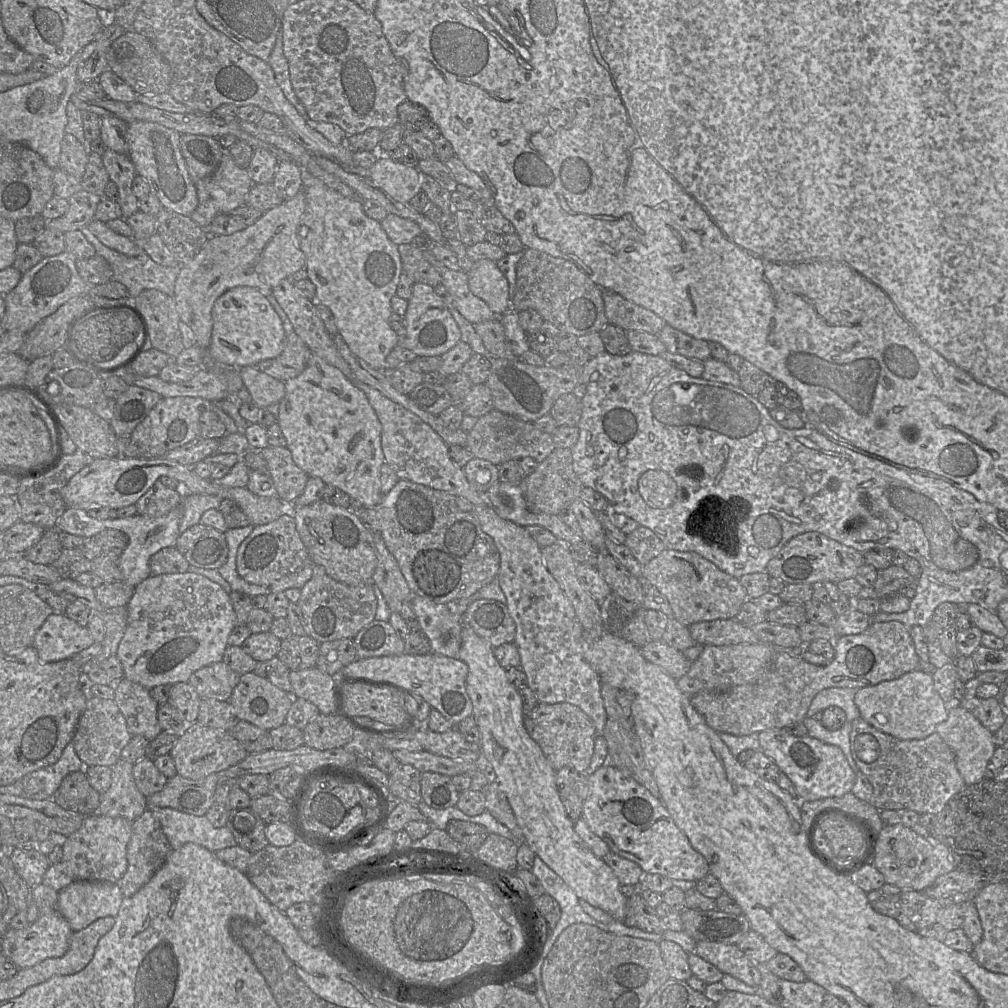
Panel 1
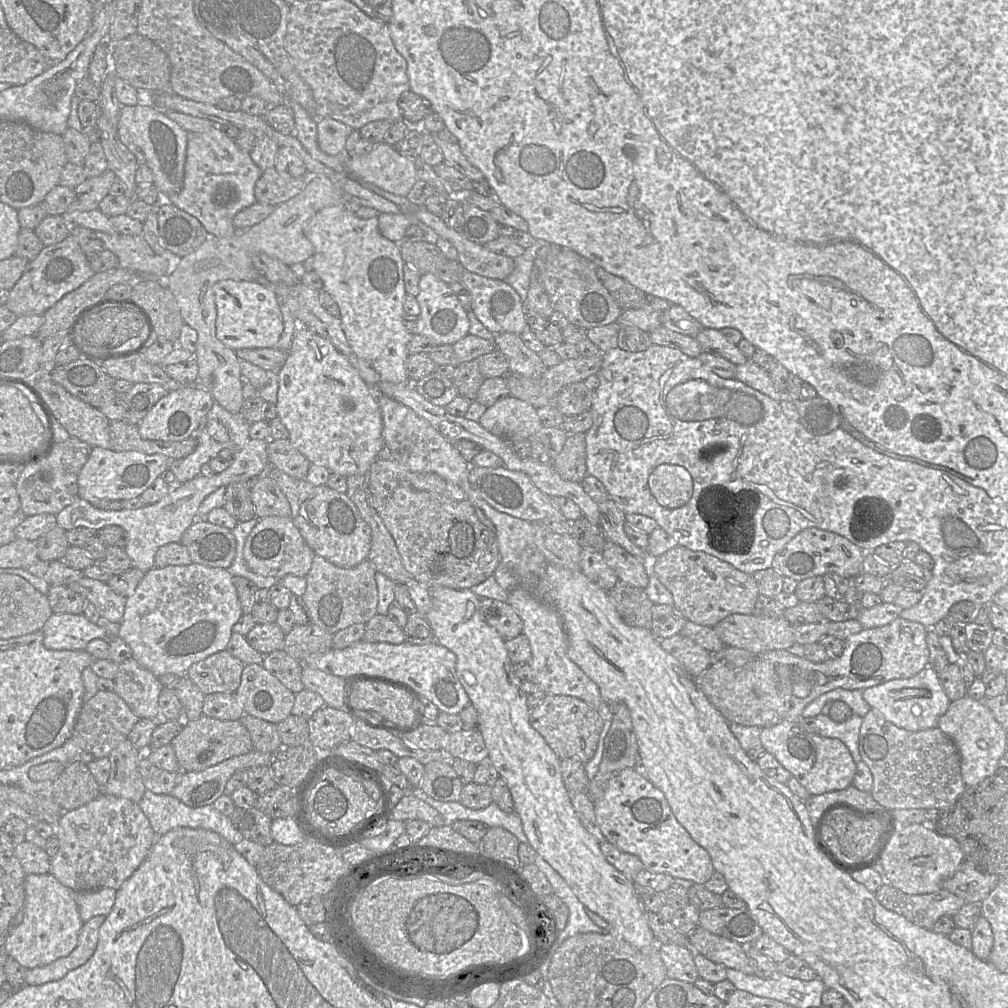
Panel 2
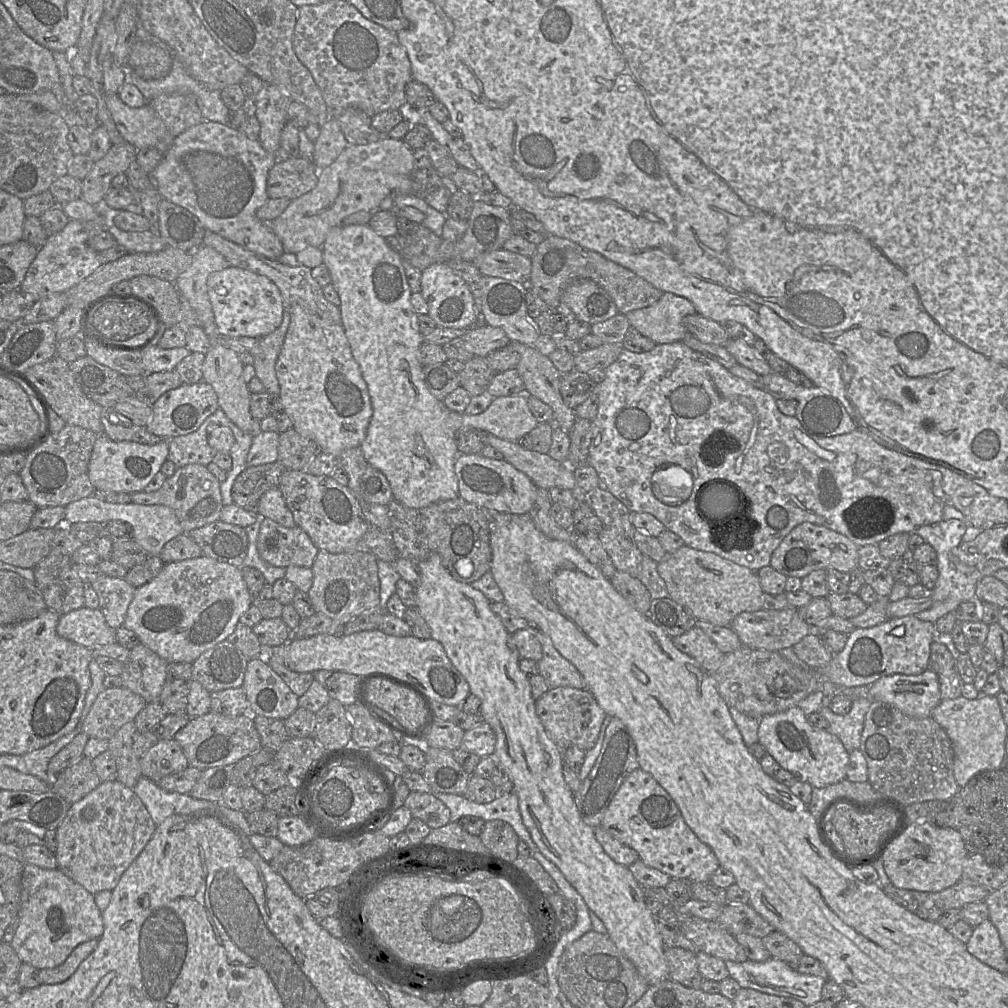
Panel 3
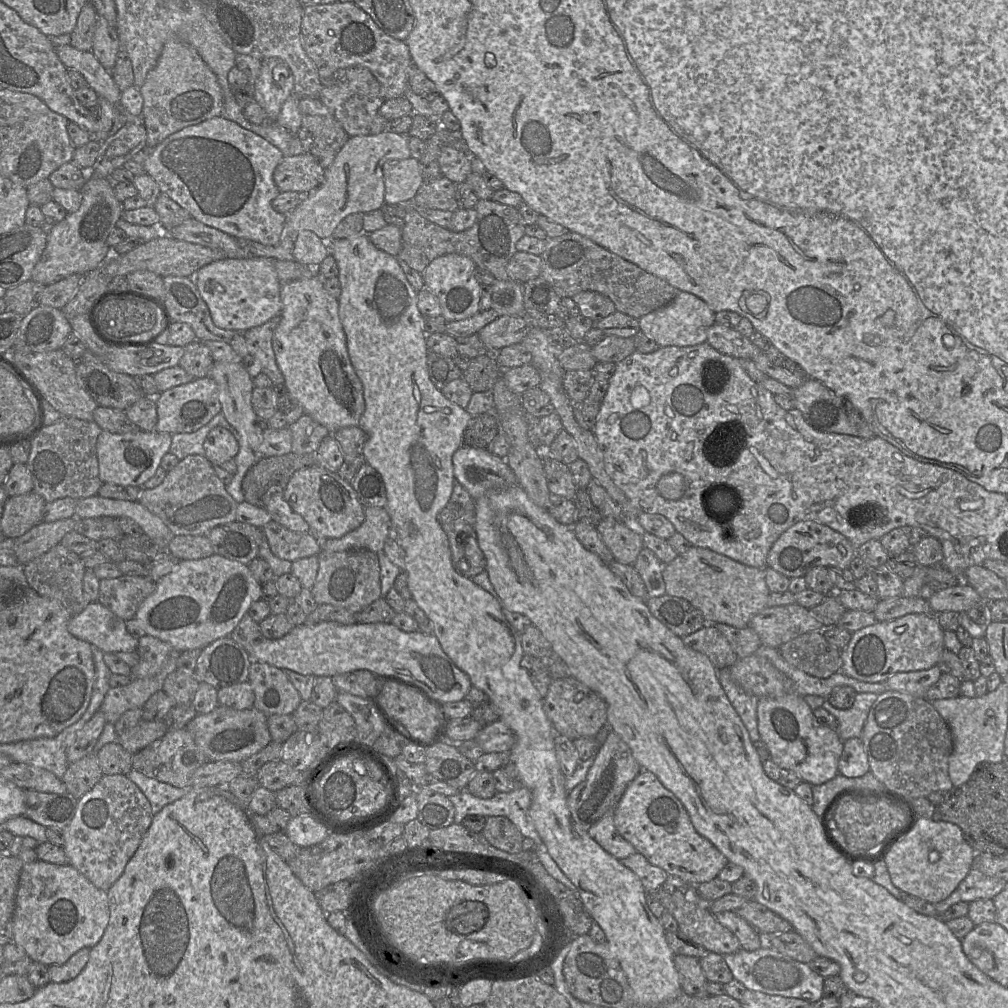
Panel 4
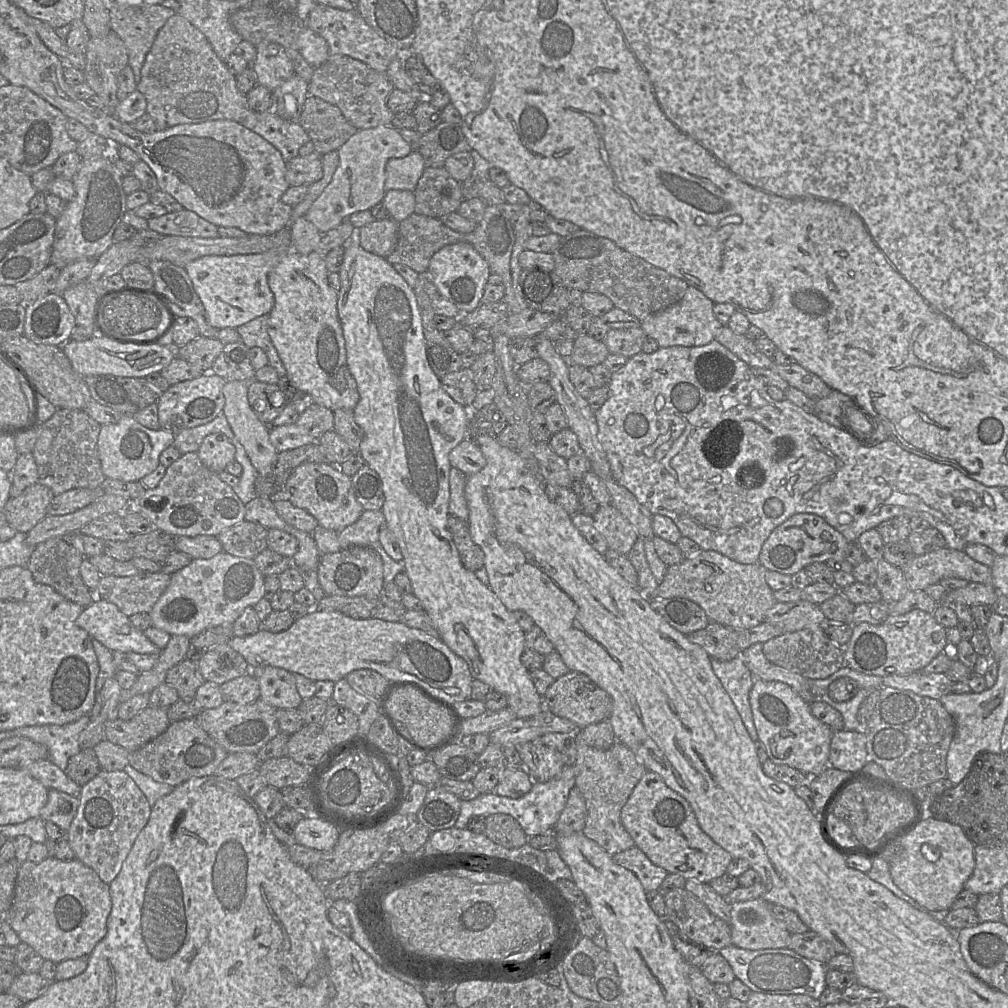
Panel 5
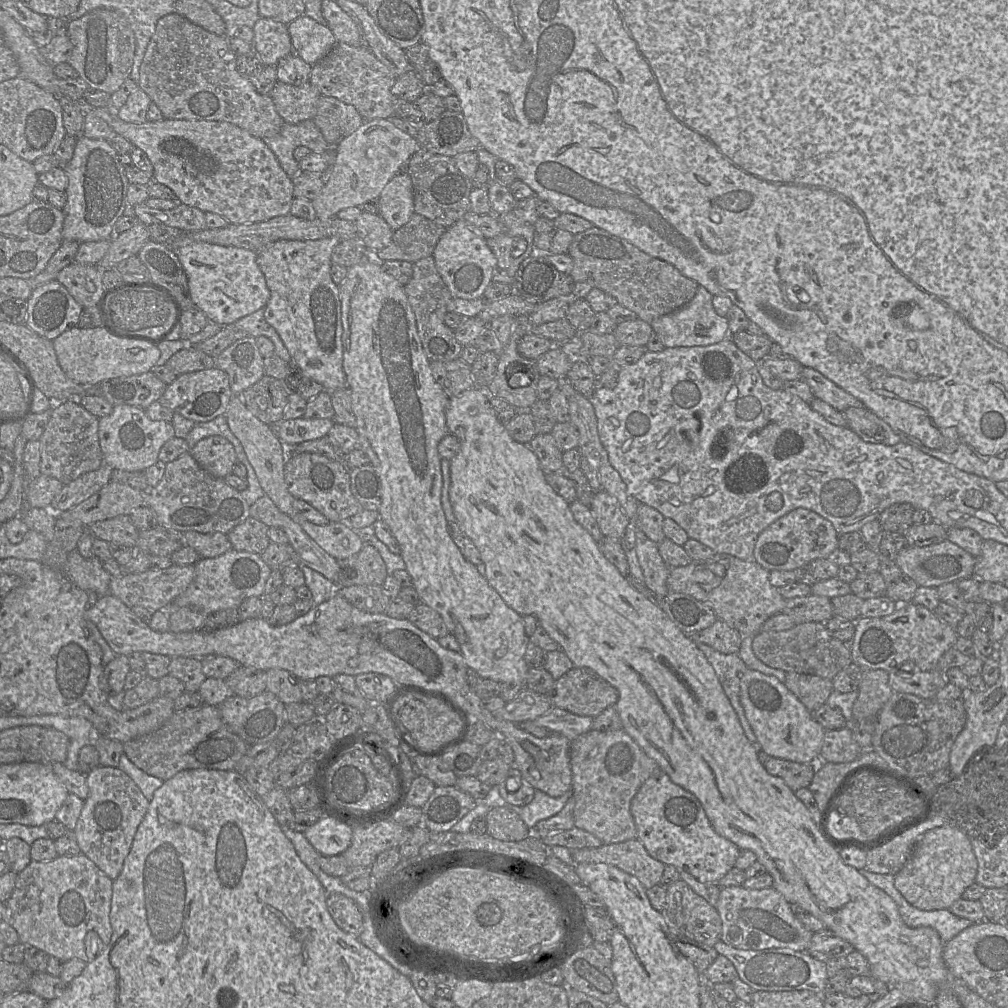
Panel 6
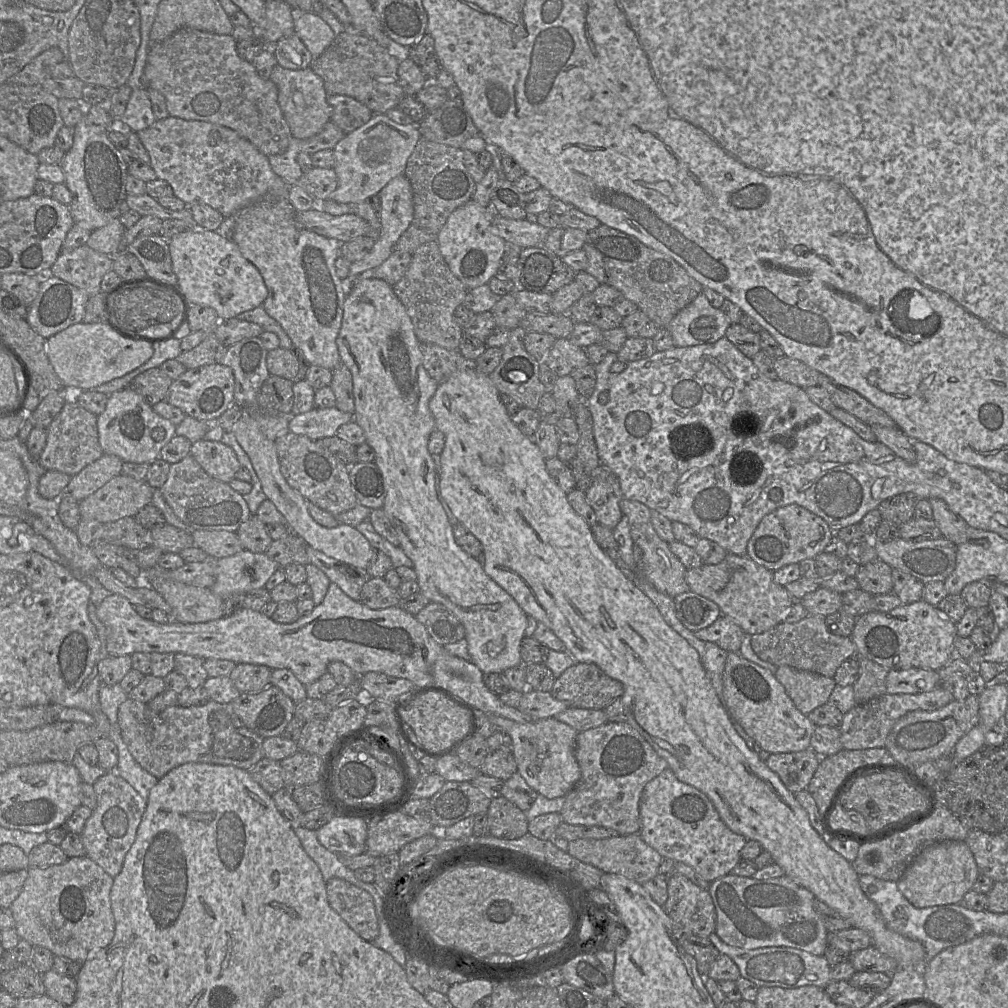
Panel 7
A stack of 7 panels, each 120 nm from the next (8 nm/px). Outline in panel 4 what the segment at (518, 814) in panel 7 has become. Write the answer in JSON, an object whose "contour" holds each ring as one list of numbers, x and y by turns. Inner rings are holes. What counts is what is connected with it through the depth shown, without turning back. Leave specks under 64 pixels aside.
{"contour":[[487,817,481,833,484,838,497,849,510,854,522,851,524,836,519,828,507,817]]}

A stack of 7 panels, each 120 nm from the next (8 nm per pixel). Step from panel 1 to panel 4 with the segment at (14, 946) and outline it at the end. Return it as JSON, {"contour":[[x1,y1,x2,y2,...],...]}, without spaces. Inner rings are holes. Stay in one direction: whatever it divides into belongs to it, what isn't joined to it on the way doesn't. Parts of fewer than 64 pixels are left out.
{"contour":[[45,861,23,864,11,918,13,943,22,947,33,962,62,965,82,948,94,947,109,922,106,891,94,886,70,864]]}

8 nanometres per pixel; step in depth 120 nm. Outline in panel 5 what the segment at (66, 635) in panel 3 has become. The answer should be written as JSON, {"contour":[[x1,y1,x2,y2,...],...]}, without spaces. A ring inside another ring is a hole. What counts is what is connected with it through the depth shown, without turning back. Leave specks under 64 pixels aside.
{"contour":[[96,598,89,606,84,608,76,619,76,624,112,652,152,654,158,656,161,652,145,636,143,631,132,625,129,617,122,613,116,605,101,598]]}

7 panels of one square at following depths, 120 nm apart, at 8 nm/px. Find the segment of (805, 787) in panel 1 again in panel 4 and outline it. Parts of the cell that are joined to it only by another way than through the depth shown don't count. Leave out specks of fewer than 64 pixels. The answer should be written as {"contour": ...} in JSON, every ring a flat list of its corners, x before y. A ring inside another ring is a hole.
{"contour":[[789,692,777,698,759,699,757,725,760,740,766,744,770,759,778,767,795,773,812,786,823,784,839,774,838,762,844,741,835,730,816,722,804,697]]}

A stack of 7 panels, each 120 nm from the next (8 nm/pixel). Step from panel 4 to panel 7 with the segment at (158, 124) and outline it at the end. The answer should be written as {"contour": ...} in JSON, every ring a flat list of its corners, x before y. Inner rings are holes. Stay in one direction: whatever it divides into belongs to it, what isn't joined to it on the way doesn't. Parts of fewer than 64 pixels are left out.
{"contour":[[181,28,150,48,143,73,143,87,155,89,165,97,168,113,172,117,178,117,184,120,199,120,230,128,252,143,262,154,266,156,281,154,286,151,293,136,278,105,278,88,270,79,261,78,253,64,243,60,238,55,236,43,232,35,217,35,198,29]]}

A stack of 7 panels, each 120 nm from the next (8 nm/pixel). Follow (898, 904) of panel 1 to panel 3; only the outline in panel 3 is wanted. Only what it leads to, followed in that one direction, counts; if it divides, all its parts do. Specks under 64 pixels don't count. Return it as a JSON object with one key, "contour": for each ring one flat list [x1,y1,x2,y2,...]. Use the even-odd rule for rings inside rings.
{"contour":[[959,881,936,893,901,889,892,883,884,887,883,891,899,905,931,922,937,922,946,911,963,909,974,902,983,902,992,892,985,886,965,881]]}

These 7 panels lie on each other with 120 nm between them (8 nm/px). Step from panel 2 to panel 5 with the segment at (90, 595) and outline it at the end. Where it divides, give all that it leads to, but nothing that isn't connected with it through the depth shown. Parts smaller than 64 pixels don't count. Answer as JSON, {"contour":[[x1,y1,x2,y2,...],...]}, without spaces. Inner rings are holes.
{"contour":[[161,571,155,573,139,573,133,576,102,576,95,591,96,598,101,598,116,605,128,617,137,613,150,613,155,603,164,593,171,581,171,575]]}

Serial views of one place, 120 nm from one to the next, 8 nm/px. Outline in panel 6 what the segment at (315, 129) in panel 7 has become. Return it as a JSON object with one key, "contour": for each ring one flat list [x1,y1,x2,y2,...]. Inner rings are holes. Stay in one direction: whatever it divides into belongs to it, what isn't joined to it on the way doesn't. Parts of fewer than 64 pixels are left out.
{"contour":[[277,81,270,93,277,113,288,124,312,120,317,112,320,95,309,81,301,86]]}

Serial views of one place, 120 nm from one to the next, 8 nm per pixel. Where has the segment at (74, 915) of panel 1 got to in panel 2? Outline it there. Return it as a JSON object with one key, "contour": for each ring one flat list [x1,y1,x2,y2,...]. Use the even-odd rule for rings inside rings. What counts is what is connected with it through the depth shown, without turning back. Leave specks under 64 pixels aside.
{"contour":[[113,888,74,892,74,898,83,923,96,915,107,916,113,908,116,895,117,890]]}

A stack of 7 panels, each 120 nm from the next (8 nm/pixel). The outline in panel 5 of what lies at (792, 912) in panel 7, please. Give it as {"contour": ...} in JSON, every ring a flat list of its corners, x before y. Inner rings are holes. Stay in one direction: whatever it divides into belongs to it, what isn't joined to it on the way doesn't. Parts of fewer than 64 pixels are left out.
{"contour":[[763,898,731,904,731,943,748,949,789,947,791,934,775,919]]}

